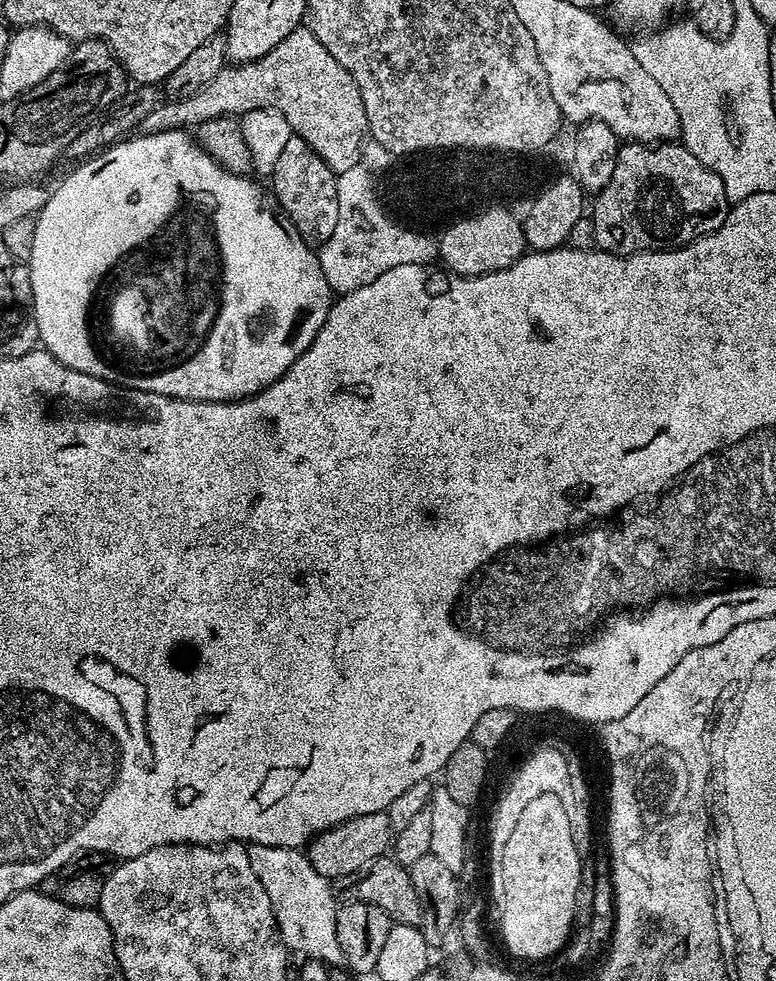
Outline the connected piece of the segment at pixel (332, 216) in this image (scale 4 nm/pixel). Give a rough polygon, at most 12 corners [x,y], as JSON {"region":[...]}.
{"region":[[292,135],[270,191],[300,237],[338,226],[337,173]]}

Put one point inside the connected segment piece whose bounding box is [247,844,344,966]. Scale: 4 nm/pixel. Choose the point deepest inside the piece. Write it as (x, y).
(304, 902)

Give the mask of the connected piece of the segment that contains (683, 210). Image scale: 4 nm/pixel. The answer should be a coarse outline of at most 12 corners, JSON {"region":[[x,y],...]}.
{"region":[[680,142],[621,143],[590,204],[595,247],[683,248],[728,217]]}

